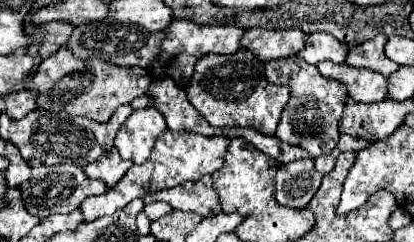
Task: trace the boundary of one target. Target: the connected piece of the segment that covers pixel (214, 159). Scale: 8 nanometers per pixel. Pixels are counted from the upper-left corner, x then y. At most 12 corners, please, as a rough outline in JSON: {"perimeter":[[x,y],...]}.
{"perimeter":[[174,133],[116,187],[88,197],[84,221],[132,199],[214,175],[228,137]]}

